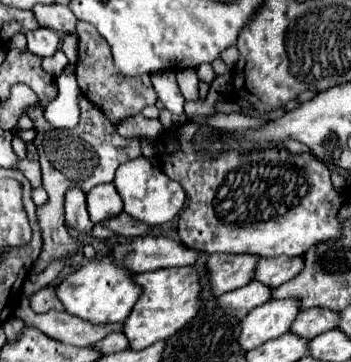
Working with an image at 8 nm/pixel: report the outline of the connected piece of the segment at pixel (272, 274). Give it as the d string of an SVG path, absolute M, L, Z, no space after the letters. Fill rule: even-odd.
M277 256L277 260L259 260L255 270L255 280L271 288L279 288L281 284L297 276L297 272L301 272L301 260L303 256L297 256L293 260L289 260L287 256Z

